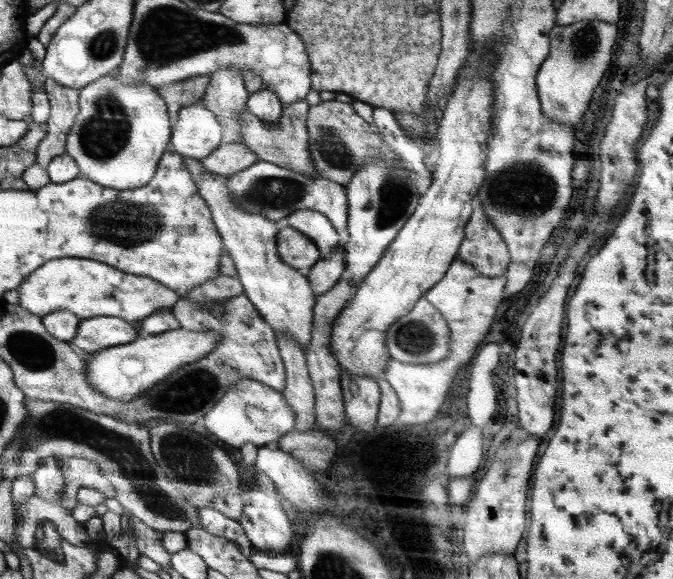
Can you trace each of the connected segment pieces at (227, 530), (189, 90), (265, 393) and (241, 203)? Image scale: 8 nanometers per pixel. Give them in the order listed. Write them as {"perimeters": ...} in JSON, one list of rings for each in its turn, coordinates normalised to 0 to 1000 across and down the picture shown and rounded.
{"perimeters":[[[[305,874],[296,881],[296,910],[318,926],[351,938],[363,960],[368,962],[376,955],[377,943],[357,903],[339,895],[318,876]]],[[[314,130],[288,131],[266,138],[264,143],[233,152],[235,162],[245,173],[254,218],[264,209],[269,187],[291,180],[305,162]]],[[[360,655],[343,663],[333,684],[318,699],[309,715],[303,717],[303,737],[319,750],[327,760],[358,772],[363,765],[374,765],[382,772],[409,769],[425,748],[438,743],[438,717],[428,703],[418,675],[401,670],[377,655]]],[[[385,275],[380,282],[368,290],[346,301],[336,307],[336,328],[345,339],[346,347],[352,358],[368,364],[379,371],[389,371],[398,382],[416,383],[429,373],[432,364],[438,363],[459,363],[481,368],[493,390],[505,406],[513,406],[516,401],[516,373],[517,373],[517,347],[513,321],[493,314],[483,307],[473,307],[467,302],[450,302],[431,290],[422,290],[416,285],[404,283],[401,280]]]]}

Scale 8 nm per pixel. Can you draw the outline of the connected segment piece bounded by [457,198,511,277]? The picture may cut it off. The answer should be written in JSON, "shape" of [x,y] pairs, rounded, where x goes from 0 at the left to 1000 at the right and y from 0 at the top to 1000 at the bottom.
{"shape":[[[707,342],[679,444],[719,477],[738,478],[756,463],[759,444],[752,420],[724,380],[715,349]]]}

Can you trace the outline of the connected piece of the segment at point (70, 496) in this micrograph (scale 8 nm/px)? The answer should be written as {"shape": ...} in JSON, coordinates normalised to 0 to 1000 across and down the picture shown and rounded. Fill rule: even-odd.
{"shape":[[[86,789],[91,810],[95,817],[95,860],[91,872],[101,884],[114,872],[114,851],[117,843],[140,843],[152,850],[158,858],[168,860],[169,839],[160,832],[149,807],[135,794],[126,791]]]}

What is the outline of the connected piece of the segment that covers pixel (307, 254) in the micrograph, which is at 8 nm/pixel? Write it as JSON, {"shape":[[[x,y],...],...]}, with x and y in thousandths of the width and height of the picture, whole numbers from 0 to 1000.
{"shape":[[[416,392],[412,404],[413,444],[422,456],[443,465],[453,478],[475,447],[474,437],[464,428],[462,411],[450,401],[435,392]]]}

